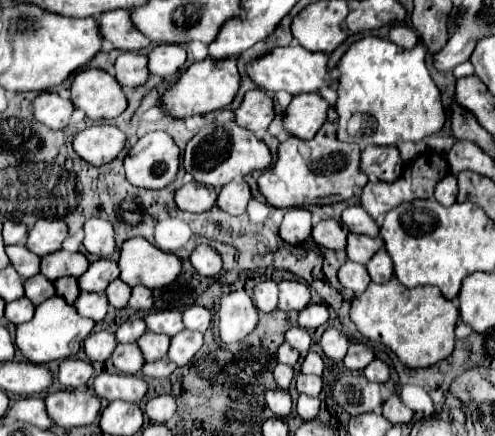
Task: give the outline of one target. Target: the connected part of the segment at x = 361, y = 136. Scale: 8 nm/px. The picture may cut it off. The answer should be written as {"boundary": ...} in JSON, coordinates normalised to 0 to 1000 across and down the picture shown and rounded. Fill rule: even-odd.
{"boundary":[[[737,85],[709,103],[681,149],[685,163],[685,296],[689,323],[737,333],[798,333],[806,323],[846,328],[887,305],[903,278],[891,209],[859,154],[859,112],[810,112],[766,85]]]}

